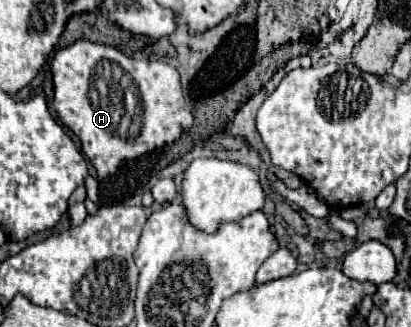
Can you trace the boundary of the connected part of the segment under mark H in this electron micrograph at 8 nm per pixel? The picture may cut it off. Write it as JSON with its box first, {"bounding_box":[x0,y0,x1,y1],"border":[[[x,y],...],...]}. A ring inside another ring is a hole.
{"bounding_box":[52,41,192,179],"border":[[[76,41],[74,45],[56,51],[52,59],[54,73],[54,109],[60,121],[72,129],[82,141],[82,151],[98,169],[98,179],[112,175],[126,159],[136,159],[156,147],[164,147],[178,139],[184,129],[192,127],[192,109],[184,101],[178,71],[164,61],[138,61],[116,47],[98,45],[92,41]]]}

